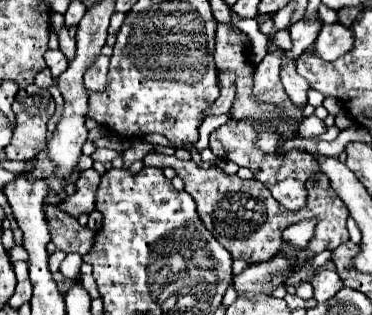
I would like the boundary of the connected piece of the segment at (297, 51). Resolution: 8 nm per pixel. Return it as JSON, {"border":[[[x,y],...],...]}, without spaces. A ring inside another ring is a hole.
{"border":[[[312,16],[312,18],[304,18],[302,22],[296,22],[290,26],[290,36],[292,36],[292,44],[294,48],[290,52],[286,52],[286,56],[290,58],[298,58],[308,46],[314,44],[316,36],[318,36],[318,30],[322,28],[322,20],[320,16]]]}

